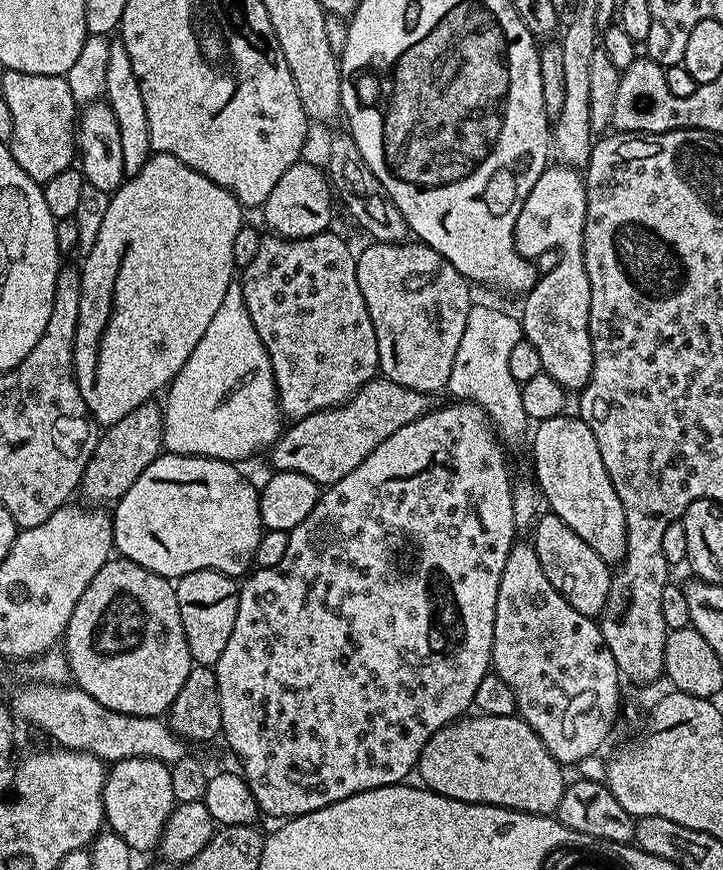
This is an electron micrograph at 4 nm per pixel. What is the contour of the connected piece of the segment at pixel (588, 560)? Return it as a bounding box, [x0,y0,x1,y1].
[530,510,613,617]

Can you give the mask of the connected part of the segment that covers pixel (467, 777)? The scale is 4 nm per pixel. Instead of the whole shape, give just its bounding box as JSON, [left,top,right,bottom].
[419,714,566,816]

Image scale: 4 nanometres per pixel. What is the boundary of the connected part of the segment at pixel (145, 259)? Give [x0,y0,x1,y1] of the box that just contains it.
[74,152,242,425]

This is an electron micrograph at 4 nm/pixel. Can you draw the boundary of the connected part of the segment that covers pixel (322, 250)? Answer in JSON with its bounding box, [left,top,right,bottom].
[240,230,380,422]

